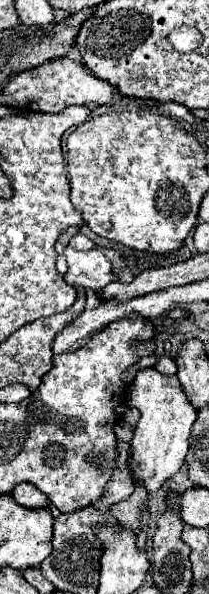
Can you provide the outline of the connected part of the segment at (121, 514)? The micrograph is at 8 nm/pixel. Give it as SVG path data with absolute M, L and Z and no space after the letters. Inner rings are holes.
M138 485L134 489L134 493L126 501L108 507L108 511L110 511L110 515L116 521L120 521L122 525L126 525L126 527L134 529L134 533L138 533L140 531L138 529L138 519L140 519L140 511L142 511L142 501L144 499L146 499L146 489Z

